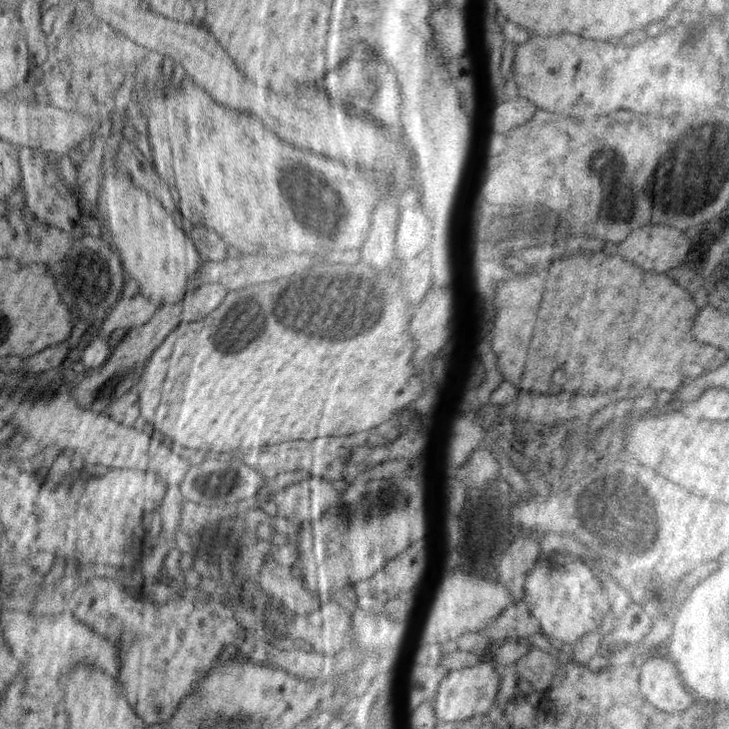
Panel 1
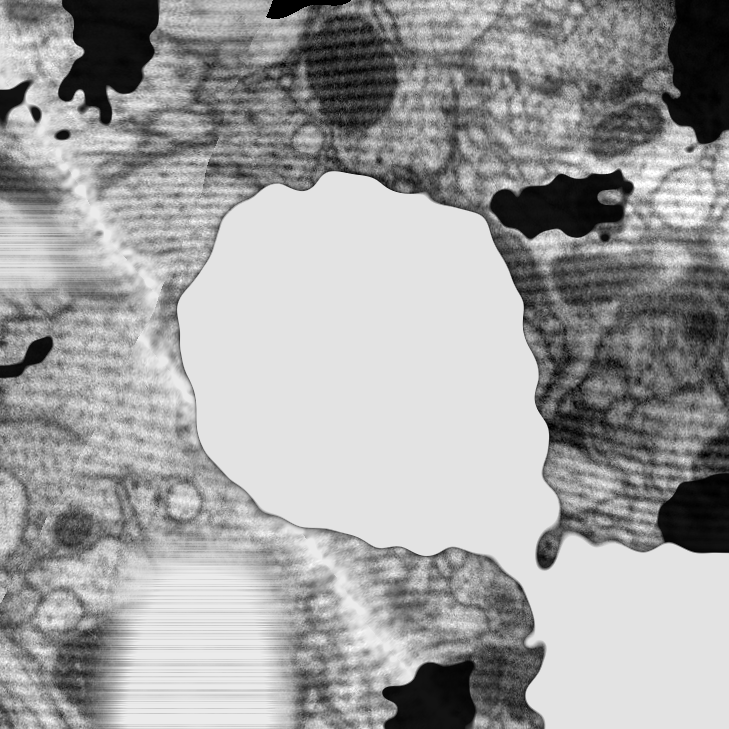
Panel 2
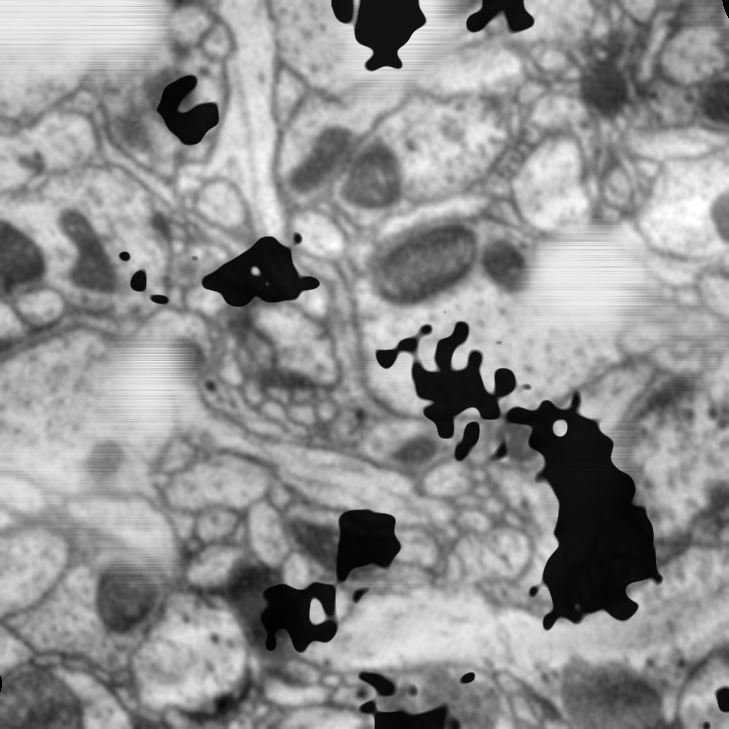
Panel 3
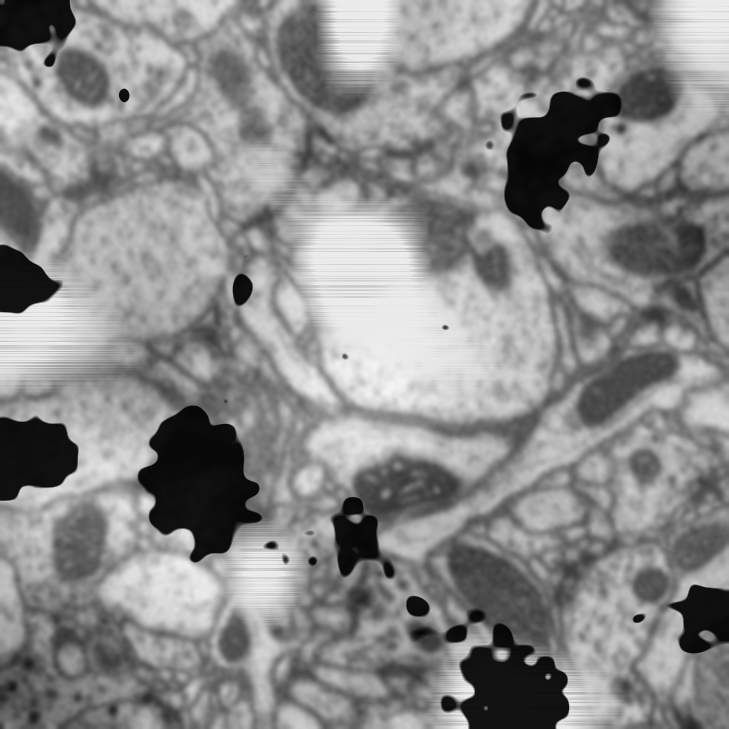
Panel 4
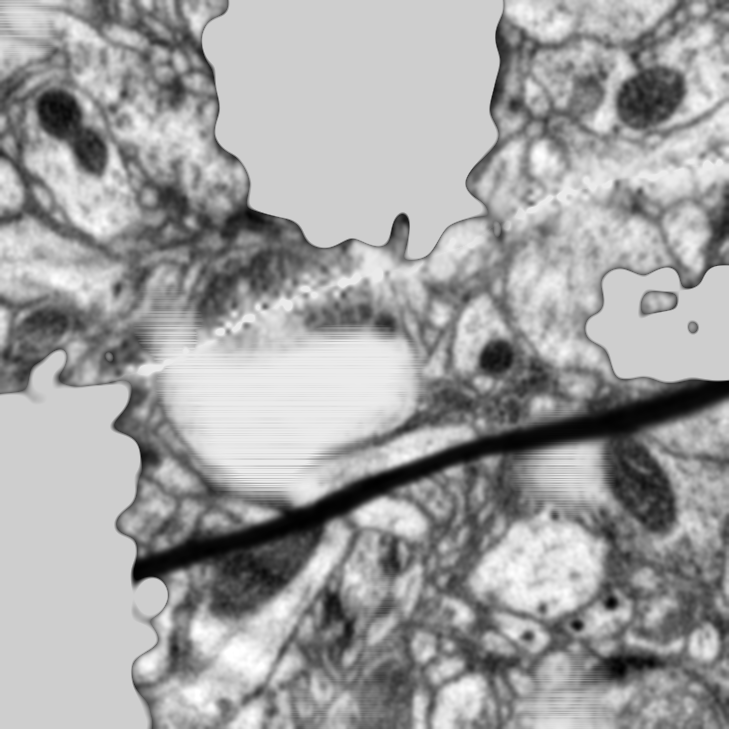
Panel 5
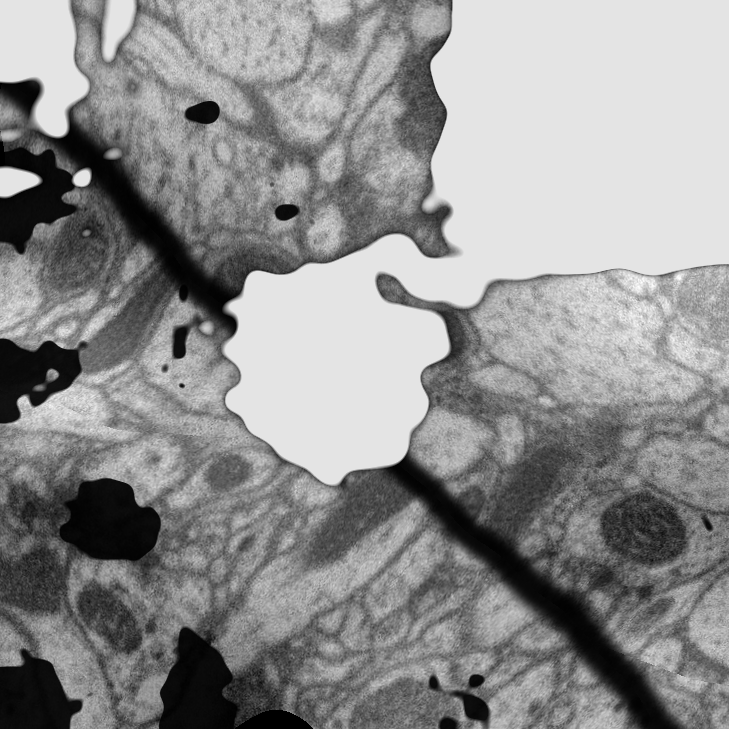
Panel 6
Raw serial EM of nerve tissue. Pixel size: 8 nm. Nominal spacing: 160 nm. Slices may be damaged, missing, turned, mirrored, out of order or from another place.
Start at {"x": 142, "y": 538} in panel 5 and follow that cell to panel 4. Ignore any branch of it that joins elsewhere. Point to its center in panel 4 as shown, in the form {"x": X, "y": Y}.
{"x": 595, "y": 468}

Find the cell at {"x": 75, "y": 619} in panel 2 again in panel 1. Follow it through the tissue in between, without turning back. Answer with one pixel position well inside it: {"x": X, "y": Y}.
{"x": 659, "y": 683}

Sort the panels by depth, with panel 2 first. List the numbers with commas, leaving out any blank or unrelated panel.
2, 4, 5, 6, 1, 3

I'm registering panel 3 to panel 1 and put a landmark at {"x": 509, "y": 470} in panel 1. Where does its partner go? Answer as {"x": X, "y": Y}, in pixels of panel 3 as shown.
{"x": 195, "y": 517}

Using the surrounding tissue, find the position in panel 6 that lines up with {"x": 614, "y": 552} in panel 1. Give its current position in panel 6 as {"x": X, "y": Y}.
{"x": 633, "y": 566}

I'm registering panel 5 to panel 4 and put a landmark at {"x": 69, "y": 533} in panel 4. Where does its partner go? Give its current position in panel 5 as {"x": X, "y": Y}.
{"x": 648, "y": 478}

